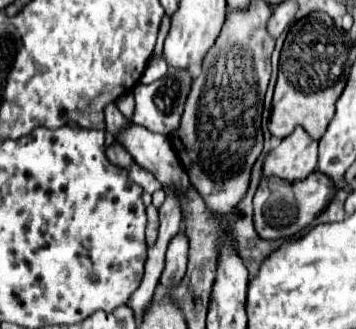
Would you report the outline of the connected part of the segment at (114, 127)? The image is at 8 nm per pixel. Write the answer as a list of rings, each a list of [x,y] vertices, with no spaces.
[[[110,103],[104,107],[104,115],[106,115],[106,131],[110,131],[114,137],[118,135],[118,131],[122,131],[122,127],[126,127],[126,117],[118,111],[116,103]]]

